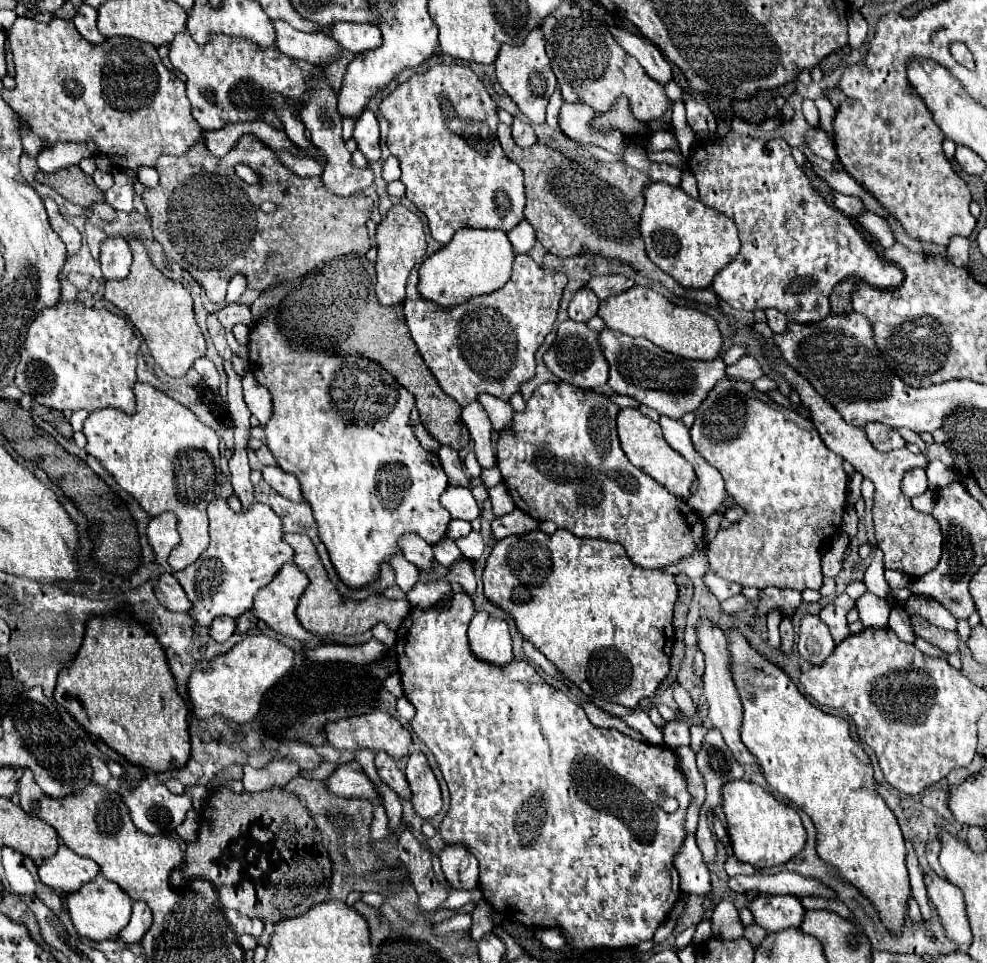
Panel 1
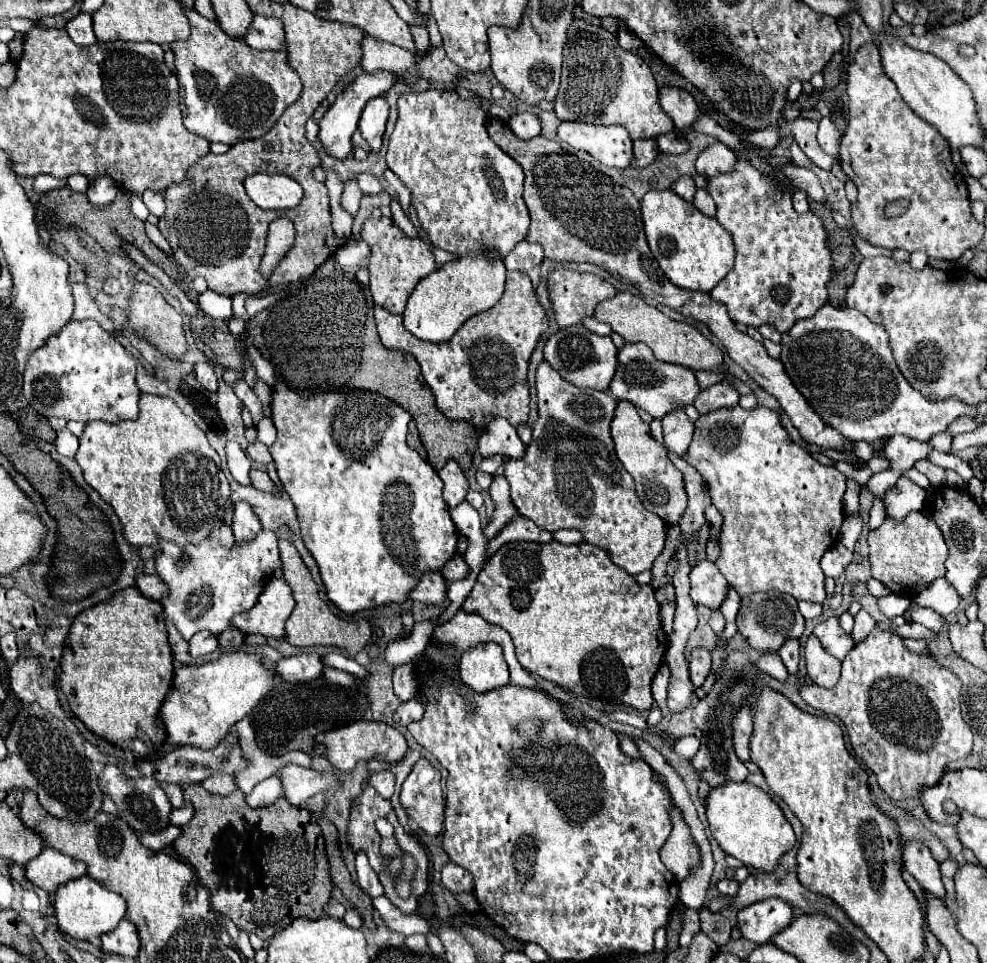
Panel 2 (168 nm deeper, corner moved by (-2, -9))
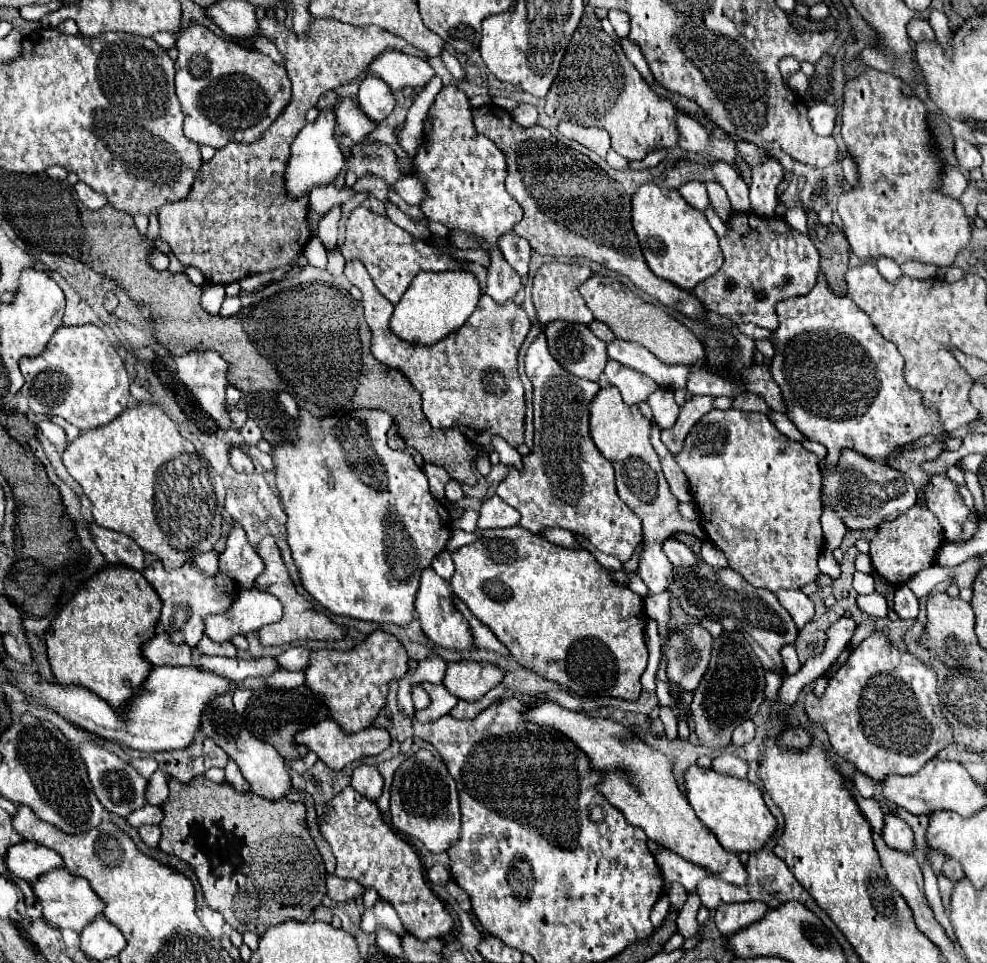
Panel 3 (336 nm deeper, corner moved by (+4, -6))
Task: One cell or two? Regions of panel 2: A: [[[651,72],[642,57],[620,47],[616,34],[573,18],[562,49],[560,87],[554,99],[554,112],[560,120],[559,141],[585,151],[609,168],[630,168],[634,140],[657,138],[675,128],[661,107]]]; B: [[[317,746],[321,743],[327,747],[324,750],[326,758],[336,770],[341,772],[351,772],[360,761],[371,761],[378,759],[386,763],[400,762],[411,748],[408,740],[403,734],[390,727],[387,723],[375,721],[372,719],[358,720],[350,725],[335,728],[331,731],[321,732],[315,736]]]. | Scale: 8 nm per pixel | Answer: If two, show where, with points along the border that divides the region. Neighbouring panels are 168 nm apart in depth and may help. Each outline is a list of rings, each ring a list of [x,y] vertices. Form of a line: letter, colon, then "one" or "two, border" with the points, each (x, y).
A: two, border (560, 120), (579, 120), (606, 125), (617, 124), (622, 126), (633, 140)
B: one

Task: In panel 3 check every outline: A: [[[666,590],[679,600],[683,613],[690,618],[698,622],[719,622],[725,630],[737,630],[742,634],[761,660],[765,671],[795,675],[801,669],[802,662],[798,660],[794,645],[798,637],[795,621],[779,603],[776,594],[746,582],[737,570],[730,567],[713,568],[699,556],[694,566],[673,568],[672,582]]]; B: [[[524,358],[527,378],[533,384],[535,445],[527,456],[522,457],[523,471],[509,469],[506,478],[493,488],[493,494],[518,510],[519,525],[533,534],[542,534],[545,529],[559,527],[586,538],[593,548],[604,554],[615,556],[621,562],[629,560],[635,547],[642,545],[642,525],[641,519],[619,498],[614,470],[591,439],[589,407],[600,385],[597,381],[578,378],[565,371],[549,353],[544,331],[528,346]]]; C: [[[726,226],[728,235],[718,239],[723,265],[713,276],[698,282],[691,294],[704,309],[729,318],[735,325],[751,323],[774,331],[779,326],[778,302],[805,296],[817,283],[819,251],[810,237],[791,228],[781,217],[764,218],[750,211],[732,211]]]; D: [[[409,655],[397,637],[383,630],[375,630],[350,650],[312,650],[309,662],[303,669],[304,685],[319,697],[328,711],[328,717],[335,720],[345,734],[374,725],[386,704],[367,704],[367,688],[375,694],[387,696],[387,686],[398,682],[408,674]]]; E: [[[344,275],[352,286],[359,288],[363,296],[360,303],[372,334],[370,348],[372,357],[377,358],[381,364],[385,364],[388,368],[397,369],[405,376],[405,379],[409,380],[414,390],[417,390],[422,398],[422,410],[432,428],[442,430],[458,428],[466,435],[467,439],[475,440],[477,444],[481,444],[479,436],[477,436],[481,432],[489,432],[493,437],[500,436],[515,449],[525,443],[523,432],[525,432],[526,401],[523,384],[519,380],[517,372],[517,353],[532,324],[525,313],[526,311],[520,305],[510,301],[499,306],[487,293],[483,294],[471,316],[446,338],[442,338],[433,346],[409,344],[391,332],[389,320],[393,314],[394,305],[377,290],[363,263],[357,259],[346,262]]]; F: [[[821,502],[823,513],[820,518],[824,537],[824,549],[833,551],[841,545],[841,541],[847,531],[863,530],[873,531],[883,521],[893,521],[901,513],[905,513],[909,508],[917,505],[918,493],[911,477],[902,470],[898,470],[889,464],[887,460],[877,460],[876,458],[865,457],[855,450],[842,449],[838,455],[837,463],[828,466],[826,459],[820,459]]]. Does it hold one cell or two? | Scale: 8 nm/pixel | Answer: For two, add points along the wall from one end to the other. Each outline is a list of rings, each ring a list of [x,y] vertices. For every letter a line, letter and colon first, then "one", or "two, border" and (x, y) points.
A: two, border (793, 644), (787, 643), (779, 652), (786, 674)
B: one
C: one
D: one
E: one
F: two, border (823, 508), (830, 507), (847, 530)

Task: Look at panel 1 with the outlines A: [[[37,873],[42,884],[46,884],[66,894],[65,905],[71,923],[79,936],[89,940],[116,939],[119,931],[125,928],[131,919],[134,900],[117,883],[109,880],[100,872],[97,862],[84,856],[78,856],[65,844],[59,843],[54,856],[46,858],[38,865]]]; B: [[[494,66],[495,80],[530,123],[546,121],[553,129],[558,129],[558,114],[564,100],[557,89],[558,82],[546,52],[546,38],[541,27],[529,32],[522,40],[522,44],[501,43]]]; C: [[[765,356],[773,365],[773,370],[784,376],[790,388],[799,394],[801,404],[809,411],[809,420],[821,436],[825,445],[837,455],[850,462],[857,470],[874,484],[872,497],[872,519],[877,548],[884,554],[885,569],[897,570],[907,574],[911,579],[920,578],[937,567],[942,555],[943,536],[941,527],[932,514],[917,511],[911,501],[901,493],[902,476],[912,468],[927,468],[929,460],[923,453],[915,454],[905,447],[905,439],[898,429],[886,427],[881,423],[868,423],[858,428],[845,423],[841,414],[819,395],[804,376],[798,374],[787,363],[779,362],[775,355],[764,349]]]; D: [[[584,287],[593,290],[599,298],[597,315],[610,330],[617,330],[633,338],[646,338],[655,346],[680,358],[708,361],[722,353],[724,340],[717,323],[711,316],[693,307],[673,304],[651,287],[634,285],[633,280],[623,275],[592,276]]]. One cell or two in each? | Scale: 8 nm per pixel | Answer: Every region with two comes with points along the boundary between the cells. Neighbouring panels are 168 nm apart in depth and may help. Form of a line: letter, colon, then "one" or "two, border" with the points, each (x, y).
A: two, border (99, 871), (93, 879), (85, 881), (74, 891), (66, 895)
B: two, border (556, 88), (545, 106), (546, 120)
C: two, border (864, 428), (863, 431), (868, 441), (878, 450), (888, 451), (904, 447)
D: two, border (634, 285), (625, 291), (600, 301)

